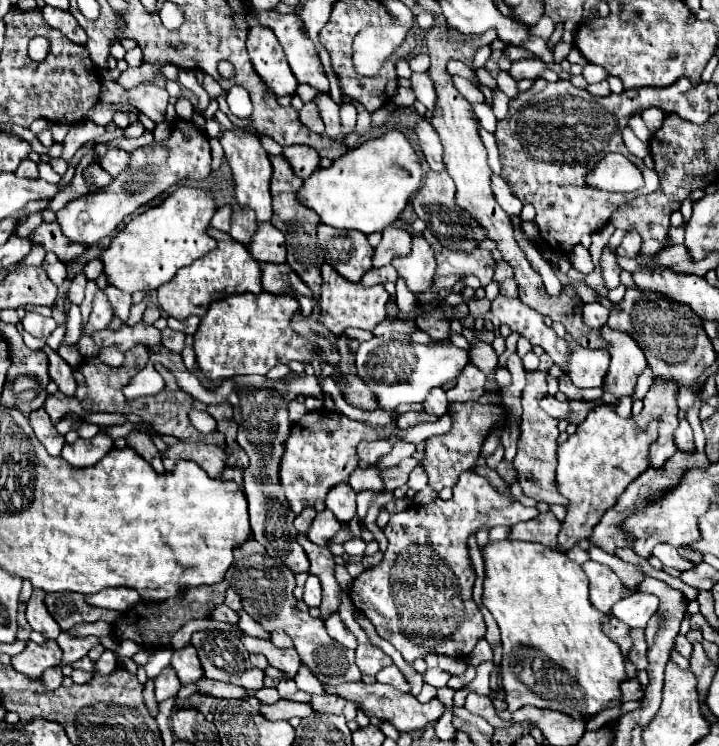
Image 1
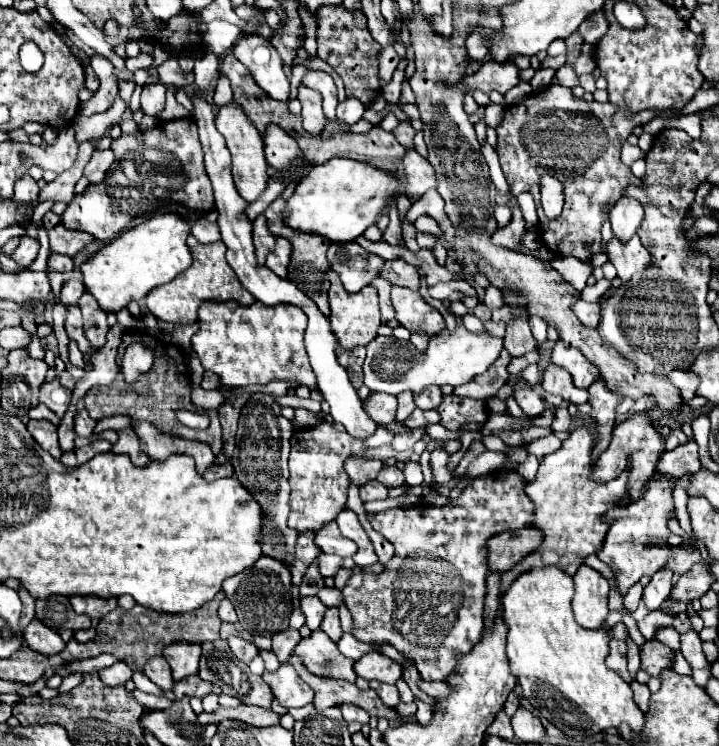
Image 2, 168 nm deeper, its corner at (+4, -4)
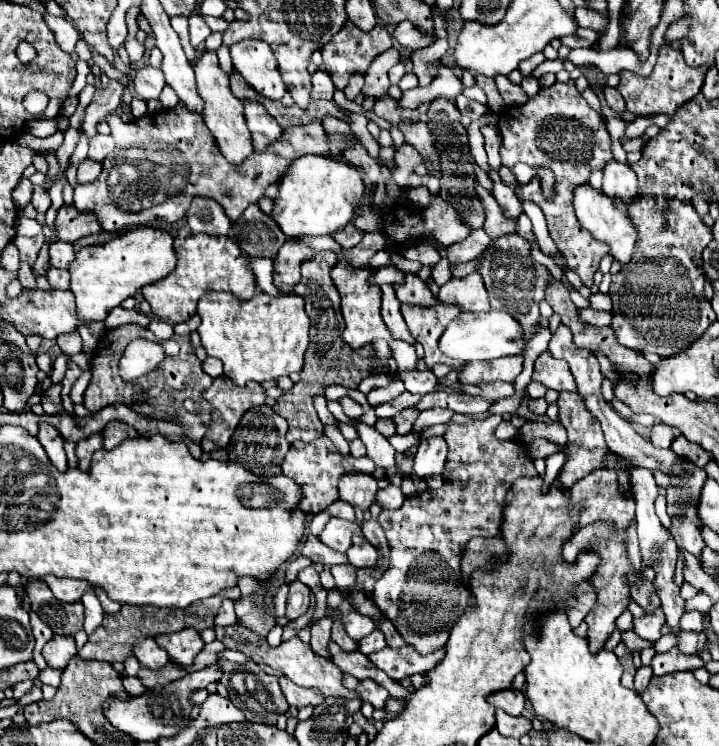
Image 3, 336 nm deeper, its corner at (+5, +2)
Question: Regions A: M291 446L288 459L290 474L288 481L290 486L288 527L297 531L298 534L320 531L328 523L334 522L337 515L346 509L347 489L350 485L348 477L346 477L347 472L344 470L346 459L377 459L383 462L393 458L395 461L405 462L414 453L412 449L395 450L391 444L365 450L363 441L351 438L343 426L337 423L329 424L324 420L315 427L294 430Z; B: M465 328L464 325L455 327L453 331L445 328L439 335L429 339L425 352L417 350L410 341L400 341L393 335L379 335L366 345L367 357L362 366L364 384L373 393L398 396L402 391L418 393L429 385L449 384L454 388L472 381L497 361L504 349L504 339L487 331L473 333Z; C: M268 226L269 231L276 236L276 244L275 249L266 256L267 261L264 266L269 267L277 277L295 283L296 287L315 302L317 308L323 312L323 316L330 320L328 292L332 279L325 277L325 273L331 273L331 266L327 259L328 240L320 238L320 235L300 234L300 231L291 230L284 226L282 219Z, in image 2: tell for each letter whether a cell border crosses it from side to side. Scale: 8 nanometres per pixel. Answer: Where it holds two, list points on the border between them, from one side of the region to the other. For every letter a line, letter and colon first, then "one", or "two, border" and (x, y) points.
A: one
B: one
C: two, border (276, 236), (283, 236), (292, 247), (287, 267), (287, 278)

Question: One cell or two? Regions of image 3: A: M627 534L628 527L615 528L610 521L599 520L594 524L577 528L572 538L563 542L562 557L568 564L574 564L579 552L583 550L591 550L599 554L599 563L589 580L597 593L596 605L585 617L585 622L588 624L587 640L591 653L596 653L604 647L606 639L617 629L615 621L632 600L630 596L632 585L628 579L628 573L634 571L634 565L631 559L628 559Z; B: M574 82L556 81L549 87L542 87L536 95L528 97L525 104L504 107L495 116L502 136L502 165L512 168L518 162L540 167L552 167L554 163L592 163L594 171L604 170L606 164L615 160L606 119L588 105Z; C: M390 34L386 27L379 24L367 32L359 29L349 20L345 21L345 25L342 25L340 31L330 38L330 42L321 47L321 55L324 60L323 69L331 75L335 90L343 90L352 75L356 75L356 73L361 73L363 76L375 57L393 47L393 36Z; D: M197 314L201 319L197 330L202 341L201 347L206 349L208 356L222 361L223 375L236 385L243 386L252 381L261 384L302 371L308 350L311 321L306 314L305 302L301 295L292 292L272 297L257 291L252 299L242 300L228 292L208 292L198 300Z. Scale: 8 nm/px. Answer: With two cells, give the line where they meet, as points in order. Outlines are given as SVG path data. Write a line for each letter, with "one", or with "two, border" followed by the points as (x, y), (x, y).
A: one
B: one
C: one
D: one

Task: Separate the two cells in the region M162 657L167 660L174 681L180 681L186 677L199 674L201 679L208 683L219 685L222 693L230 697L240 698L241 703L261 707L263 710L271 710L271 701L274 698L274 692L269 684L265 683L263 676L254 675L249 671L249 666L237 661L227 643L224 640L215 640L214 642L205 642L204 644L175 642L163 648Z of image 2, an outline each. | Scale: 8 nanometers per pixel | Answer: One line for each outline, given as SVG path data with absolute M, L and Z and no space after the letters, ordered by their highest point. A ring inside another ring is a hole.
M215 640L214 642L201 643L202 659L200 659L199 676L208 683L219 685L222 693L230 697L240 698L241 703L261 707L263 710L271 710L271 701L274 698L274 692L269 684L265 683L263 676L254 675L249 671L249 666L237 661L227 643L224 640Z
M175 642L163 648L162 657L167 660L174 681L198 674L202 648L199 643Z

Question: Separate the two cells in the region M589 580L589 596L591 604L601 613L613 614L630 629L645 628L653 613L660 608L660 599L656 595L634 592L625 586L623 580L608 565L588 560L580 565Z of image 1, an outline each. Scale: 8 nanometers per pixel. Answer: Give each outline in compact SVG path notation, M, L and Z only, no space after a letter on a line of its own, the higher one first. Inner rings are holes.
M588 560L580 566L589 580L591 604L601 613L610 614L615 603L633 592L608 565Z
M632 592L612 607L610 614L627 624L630 629L645 628L653 613L660 608L656 595Z

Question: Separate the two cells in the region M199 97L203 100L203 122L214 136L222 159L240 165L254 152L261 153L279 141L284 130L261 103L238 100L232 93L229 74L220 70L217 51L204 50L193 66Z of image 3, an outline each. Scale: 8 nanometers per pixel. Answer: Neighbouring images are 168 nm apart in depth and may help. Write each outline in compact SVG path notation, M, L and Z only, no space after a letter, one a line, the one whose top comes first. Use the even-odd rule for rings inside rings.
M204 50L193 66L199 97L203 100L203 122L214 136L222 159L231 165L240 165L255 152L252 136L243 112L242 100L232 93L229 74L220 70L217 51Z
M245 100L242 101L242 104L254 150L261 153L275 144L275 141L279 141L284 134L284 130L261 103Z

